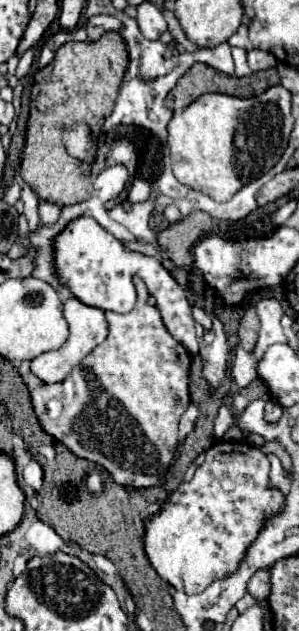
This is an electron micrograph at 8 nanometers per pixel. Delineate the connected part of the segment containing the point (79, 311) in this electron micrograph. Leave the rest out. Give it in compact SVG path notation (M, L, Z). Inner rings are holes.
M70 297L66 303L64 303L64 319L68 321L68 327L70 327L70 337L66 339L66 343L60 347L60 349L54 349L54 351L46 351L42 355L38 355L36 359L32 359L30 363L30 371L42 379L44 383L58 383L58 381L64 381L66 375L70 373L70 369L82 359L86 357L96 345L100 345L100 341L104 341L104 337L108 335L108 323L104 319L104 311L100 309L92 309L80 301L76 301L76 297Z

